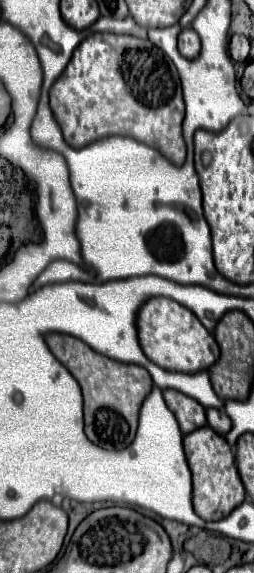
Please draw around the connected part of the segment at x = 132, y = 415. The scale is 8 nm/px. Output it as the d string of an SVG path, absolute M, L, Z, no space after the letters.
M50 332L46 334L46 344L50 352L70 370L70 374L78 380L82 394L84 394L84 422L86 422L86 436L106 450L122 450L130 446L138 426L138 412L152 388L152 378L146 368L138 364L124 364L94 352L82 340Z

